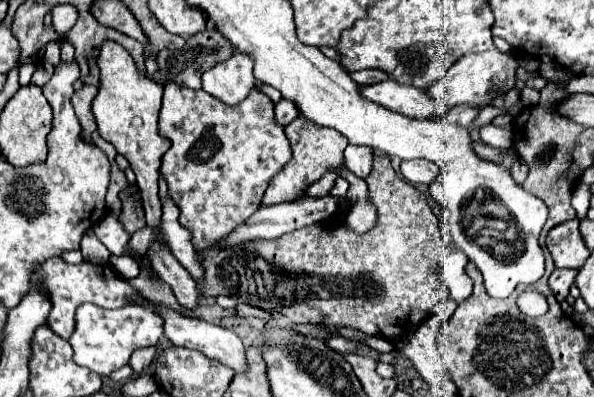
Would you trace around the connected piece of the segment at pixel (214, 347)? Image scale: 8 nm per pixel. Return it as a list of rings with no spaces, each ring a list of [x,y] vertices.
[[[155,304],[155,308],[159,310],[159,314],[163,314],[163,320],[165,320],[165,336],[175,344],[175,346],[183,346],[183,348],[193,348],[193,350],[199,350],[203,354],[207,354],[209,358],[215,358],[217,362],[233,368],[235,374],[243,374],[247,372],[247,356],[245,356],[245,344],[241,342],[241,338],[219,326],[219,324],[211,324],[211,322],[205,322],[205,320],[199,320],[199,318],[187,318],[187,316],[181,316],[177,314],[175,310],[167,308],[167,306],[161,306],[161,304]]]

